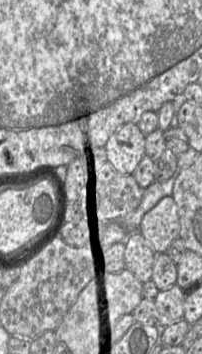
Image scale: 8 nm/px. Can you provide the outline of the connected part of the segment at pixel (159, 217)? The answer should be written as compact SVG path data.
M172 197L161 199L148 211L137 231L157 254L166 253L172 243L178 239L180 232L178 209Z

